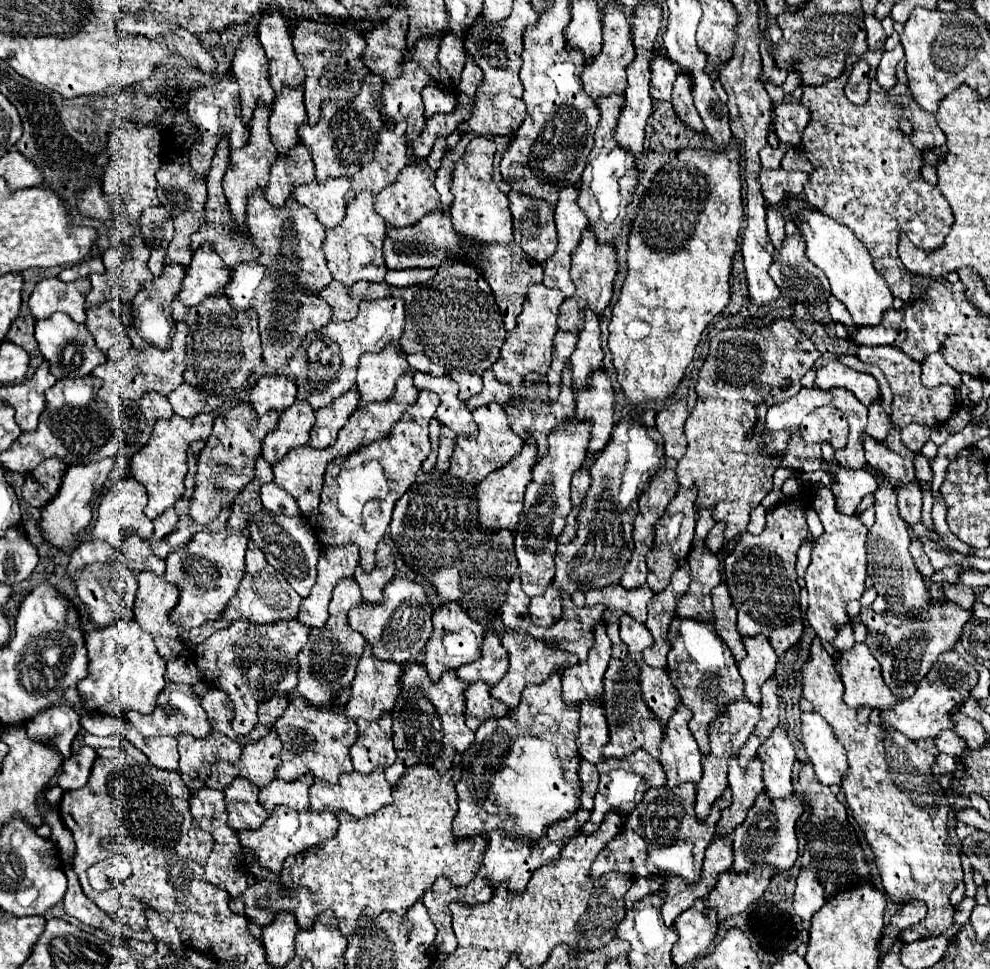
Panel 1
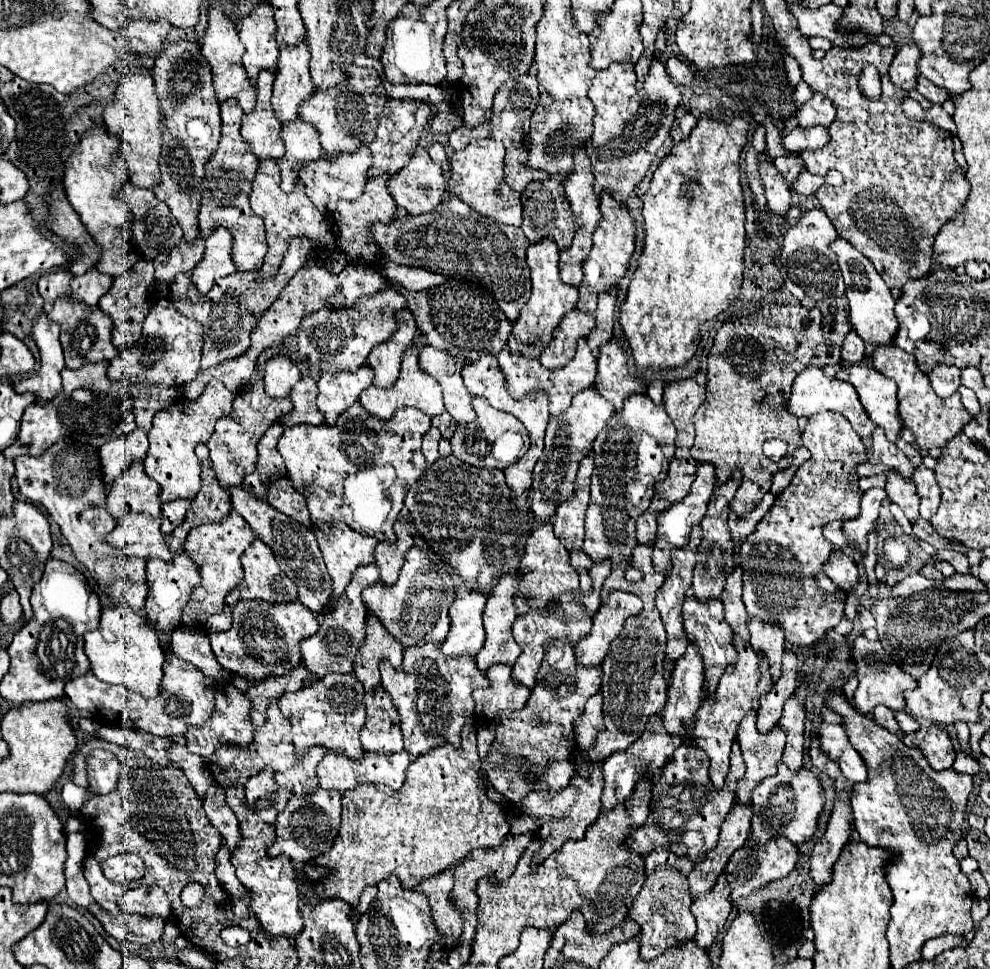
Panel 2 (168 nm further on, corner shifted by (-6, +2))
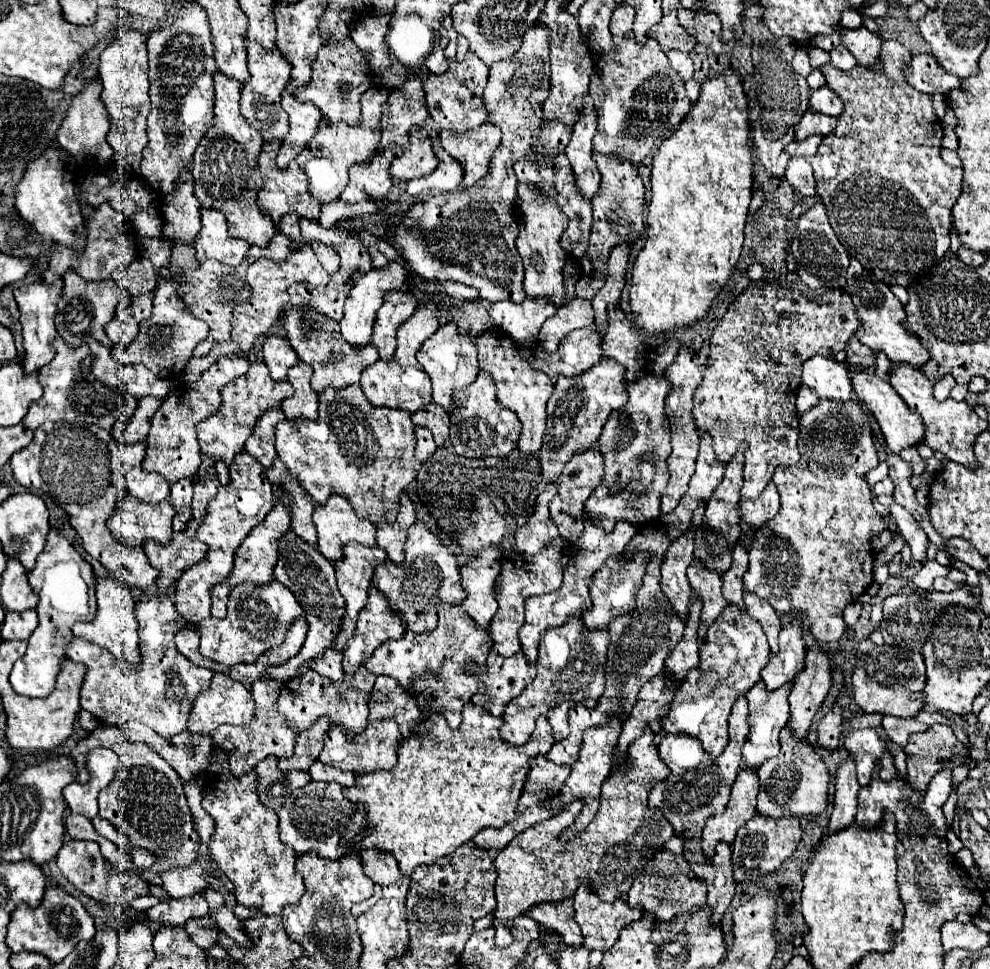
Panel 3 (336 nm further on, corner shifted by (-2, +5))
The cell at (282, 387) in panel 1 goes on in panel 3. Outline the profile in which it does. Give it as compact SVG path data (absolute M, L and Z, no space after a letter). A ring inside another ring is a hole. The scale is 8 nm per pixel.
M268 337L262 347L262 353L264 353L264 363L270 371L270 377L274 381L286 381L288 369L298 361L290 343L284 341L282 337Z

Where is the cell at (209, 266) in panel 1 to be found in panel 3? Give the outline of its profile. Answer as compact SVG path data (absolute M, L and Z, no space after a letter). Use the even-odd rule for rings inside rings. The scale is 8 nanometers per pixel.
M202 209L202 231L194 247L198 263L216 259L230 267L240 265L248 251L246 241L228 235L226 217L220 211L210 211L210 209Z

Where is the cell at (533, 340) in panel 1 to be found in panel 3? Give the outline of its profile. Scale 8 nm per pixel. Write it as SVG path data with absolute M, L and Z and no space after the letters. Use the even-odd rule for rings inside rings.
M518 185L518 199L516 199L516 217L518 217L518 239L516 247L518 253L522 255L524 261L524 291L526 297L530 299L546 299L554 307L562 307L568 303L568 293L566 293L566 283L564 283L564 265L568 255L560 247L560 237L566 229L566 215L562 215L560 207L552 201L546 199L536 187L530 185Z

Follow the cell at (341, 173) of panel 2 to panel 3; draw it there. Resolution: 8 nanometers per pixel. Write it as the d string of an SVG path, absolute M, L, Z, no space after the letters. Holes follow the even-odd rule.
M370 87L360 103L362 103L362 125L360 127L350 127L346 123L320 123L318 127L318 135L314 135L314 139L304 147L304 151L296 157L298 165L302 167L302 171L308 175L308 187L310 187L310 195L318 201L318 203L330 203L334 201L348 185L348 169L352 165L360 165L360 163L368 163L378 149L378 123L380 123L380 115L382 115L382 105L388 99L388 89L384 87Z

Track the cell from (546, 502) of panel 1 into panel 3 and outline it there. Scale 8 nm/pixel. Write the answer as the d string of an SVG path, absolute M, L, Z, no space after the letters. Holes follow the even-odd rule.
M602 359L596 363L590 371L578 375L578 379L558 379L554 393L548 401L548 423L546 423L546 433L542 441L542 449L538 451L540 457L540 475L542 479L558 479L566 461L578 453L584 451L584 447L592 447L610 415L612 409L620 409L626 403L626 383L622 383L622 367L618 363L610 363L610 359Z

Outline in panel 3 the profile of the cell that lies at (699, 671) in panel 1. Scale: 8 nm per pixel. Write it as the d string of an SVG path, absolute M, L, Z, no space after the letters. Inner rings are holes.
M692 563L688 567L688 581L690 581L690 587L692 587L694 595L702 601L698 639L700 639L700 643L704 643L710 623L714 623L714 619L728 605L726 599L722 599L722 593L720 593L722 579L720 579L720 575L714 575L712 571L706 571L704 567L698 567L698 563Z

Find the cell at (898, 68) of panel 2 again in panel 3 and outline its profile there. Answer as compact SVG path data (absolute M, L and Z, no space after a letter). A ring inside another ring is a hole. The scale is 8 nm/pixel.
M912 55L906 65L904 77L908 85L928 95L934 95L934 93L946 95L948 91L960 87L960 79L956 75L942 71L938 63L934 63L932 55Z

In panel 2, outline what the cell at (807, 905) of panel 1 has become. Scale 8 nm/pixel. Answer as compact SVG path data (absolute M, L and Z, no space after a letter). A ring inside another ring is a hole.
M838 792L826 834L816 842L810 858L812 862L810 874L816 886L822 886L832 880L832 866L852 834L852 820L854 816L850 806L850 792Z

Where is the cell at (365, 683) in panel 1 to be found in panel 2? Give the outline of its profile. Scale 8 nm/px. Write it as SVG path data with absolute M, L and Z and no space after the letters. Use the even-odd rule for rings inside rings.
M368 614L366 642L362 644L358 658L354 658L354 674L366 692L372 692L380 682L380 660L388 658L392 666L398 668L402 664L402 652L402 644L396 638L390 638L390 632L382 626L382 622L378 622L378 618L374 618L374 614Z

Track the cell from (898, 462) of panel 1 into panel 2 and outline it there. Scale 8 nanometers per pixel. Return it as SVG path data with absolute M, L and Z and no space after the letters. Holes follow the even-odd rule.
M888 472L886 492L888 492L888 498L902 508L902 512L906 514L906 518L910 520L910 524L914 524L920 518L920 514L918 514L920 498L916 494L914 482L902 480L896 472Z

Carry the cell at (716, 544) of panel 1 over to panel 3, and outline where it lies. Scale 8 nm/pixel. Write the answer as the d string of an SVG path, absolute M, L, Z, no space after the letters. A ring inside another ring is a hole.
M770 483L758 499L740 499L740 517L750 527L762 527L780 509L780 499L776 487Z

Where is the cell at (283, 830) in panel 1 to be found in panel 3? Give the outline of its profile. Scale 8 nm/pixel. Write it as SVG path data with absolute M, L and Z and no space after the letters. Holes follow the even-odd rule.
M312 779L308 785L294 791L280 807L280 841L292 847L296 855L316 851L320 857L336 859L342 855L342 851L338 851L338 841L342 839L342 831L346 831L346 827L350 825L352 813L354 805L342 797L340 783L324 783Z

